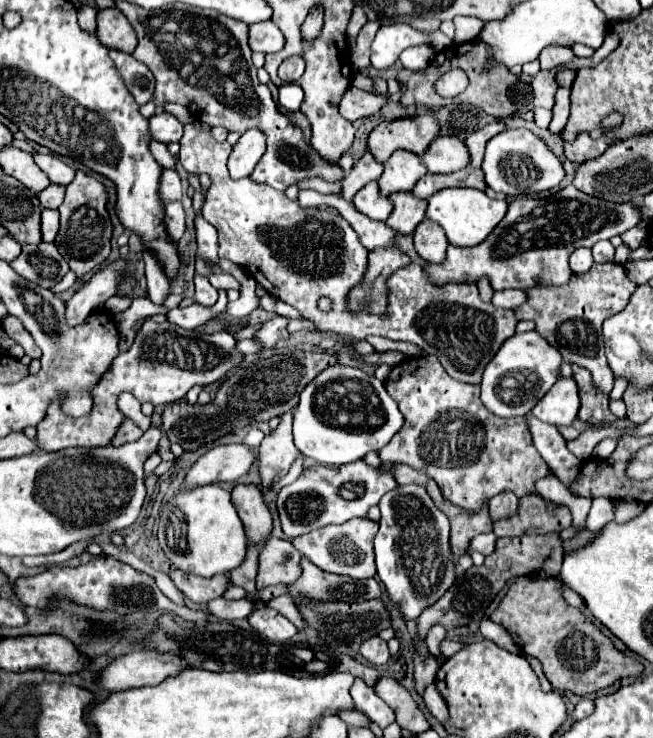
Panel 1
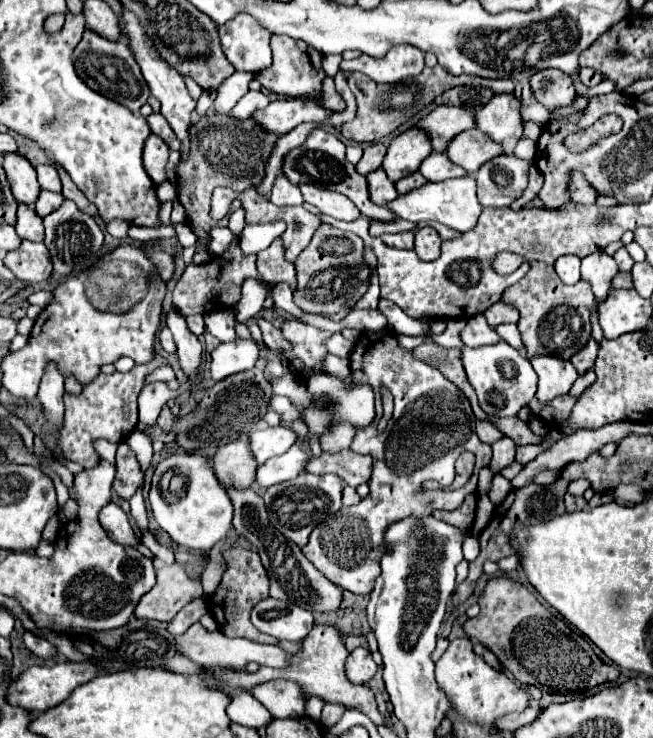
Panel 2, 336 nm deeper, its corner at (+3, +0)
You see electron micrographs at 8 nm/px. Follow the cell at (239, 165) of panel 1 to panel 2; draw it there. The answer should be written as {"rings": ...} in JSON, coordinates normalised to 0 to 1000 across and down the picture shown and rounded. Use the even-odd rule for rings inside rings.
{"rings":[[[432,133],[413,138],[401,149],[392,149],[386,160],[392,160],[392,165],[398,165],[398,171],[404,171],[407,176],[438,182],[462,165],[493,165],[505,154],[505,149],[487,144],[478,133]]]}

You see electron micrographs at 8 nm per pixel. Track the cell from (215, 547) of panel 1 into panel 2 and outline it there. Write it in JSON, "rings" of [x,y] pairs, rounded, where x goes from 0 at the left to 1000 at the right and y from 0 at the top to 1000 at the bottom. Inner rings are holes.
{"rings":[[[302,612],[263,615],[260,621],[248,623],[239,631],[236,648],[233,648],[233,661],[230,661],[230,686],[233,686],[236,705],[242,707],[242,713],[248,718],[254,718],[270,737],[279,737],[279,740],[288,740],[297,745],[319,748],[334,732],[340,732],[346,726],[346,721],[355,713],[355,694],[358,694],[355,678],[349,675],[346,664],[334,653],[334,648],[322,631],[322,623]],[[266,634],[285,645],[285,659],[282,659],[279,672],[270,672],[266,664],[260,661],[260,656],[254,650],[248,650],[248,645]]]}

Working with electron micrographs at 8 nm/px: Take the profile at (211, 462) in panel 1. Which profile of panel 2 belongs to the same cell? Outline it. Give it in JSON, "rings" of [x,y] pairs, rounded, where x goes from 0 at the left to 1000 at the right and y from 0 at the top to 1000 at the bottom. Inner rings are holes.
{"rings":[[[435,577],[392,583],[383,588],[383,607],[389,612],[392,626],[404,629],[410,621],[435,615],[453,599],[453,593],[453,585]]]}

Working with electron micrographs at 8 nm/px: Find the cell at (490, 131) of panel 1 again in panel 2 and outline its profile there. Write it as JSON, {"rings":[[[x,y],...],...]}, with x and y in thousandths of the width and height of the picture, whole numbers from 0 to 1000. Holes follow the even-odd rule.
{"rings":[[[757,127],[729,154],[729,171],[760,192],[799,184],[796,136],[787,127]]]}

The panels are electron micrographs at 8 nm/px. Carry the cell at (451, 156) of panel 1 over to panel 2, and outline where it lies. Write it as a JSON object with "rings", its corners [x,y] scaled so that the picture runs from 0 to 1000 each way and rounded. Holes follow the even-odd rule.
{"rings":[[[723,173],[723,176],[714,176],[714,179],[701,182],[686,195],[683,209],[695,222],[701,222],[714,233],[726,236],[750,214],[760,214],[760,211],[772,209],[772,201],[763,192],[757,192],[747,182],[735,179],[732,173]]]}

